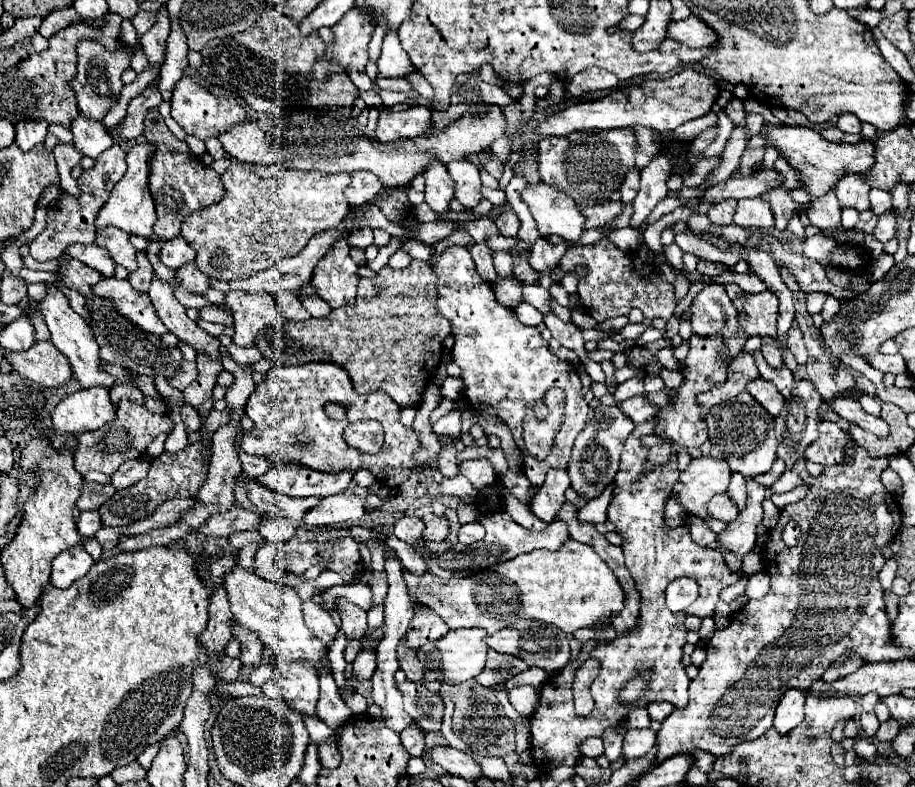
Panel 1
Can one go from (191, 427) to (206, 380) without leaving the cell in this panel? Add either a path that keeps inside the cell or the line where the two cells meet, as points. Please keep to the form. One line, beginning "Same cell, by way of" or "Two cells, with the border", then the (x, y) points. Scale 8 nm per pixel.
Two cells, with the border (185, 404), (188, 404), (188, 406), (192, 406), (192, 408), (196, 410), (198, 416), (200, 417), (201, 425), (203, 427)

